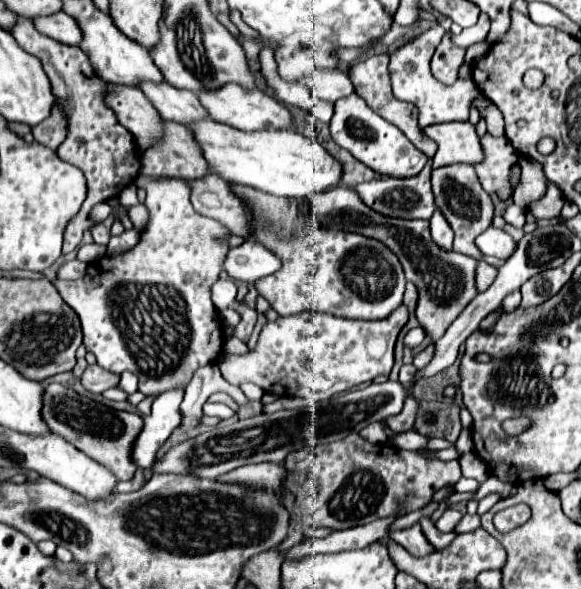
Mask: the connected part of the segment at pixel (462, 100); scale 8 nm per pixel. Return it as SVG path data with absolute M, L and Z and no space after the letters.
M433 26L426 32L413 38L411 42L403 44L391 54L389 62L389 72L391 72L391 82L393 82L393 94L399 100L407 100L417 106L419 110L419 128L423 130L425 126L431 124L441 124L441 122L465 122L469 120L469 106L471 100L479 94L477 86L473 80L457 80L453 86L445 86L437 82L429 70L429 60L431 60L436 47L439 45L445 30L441 26Z

